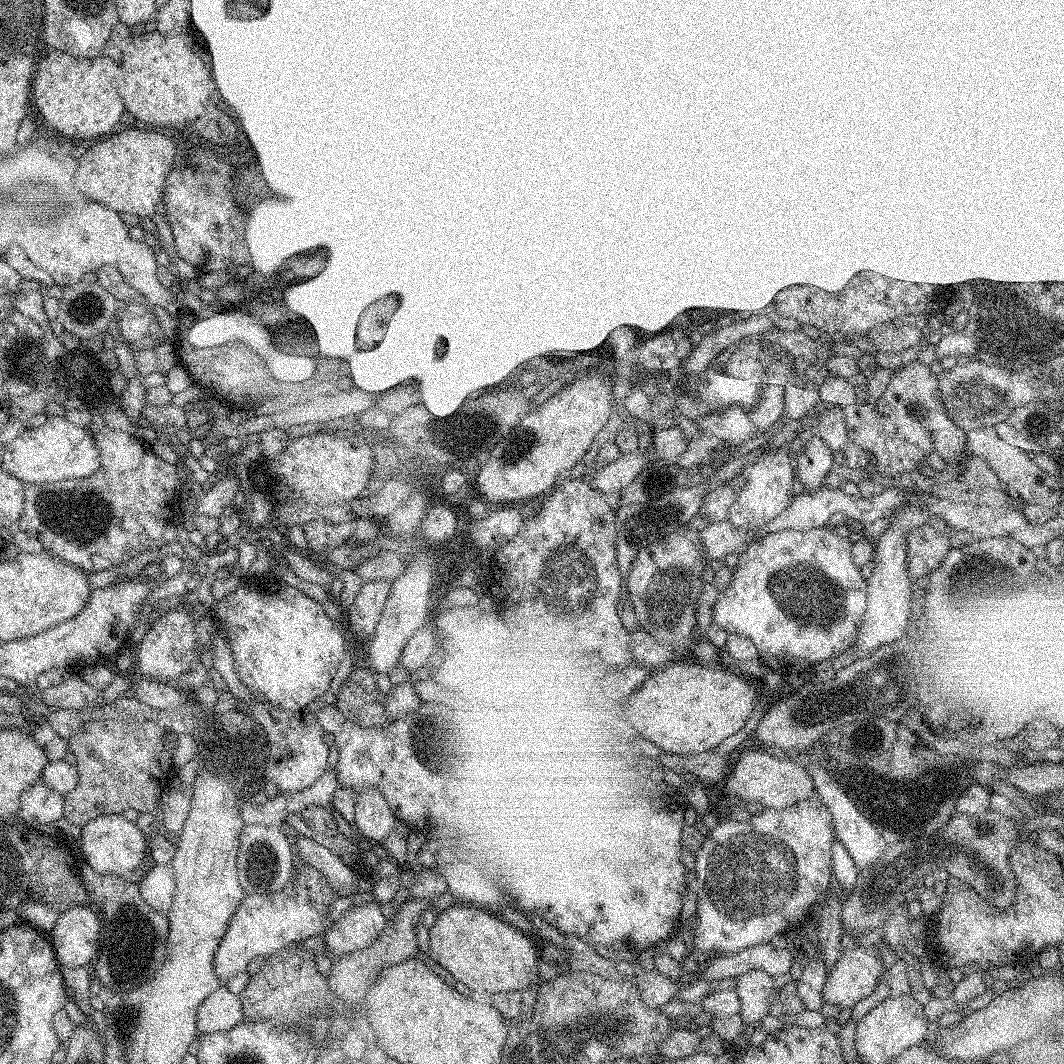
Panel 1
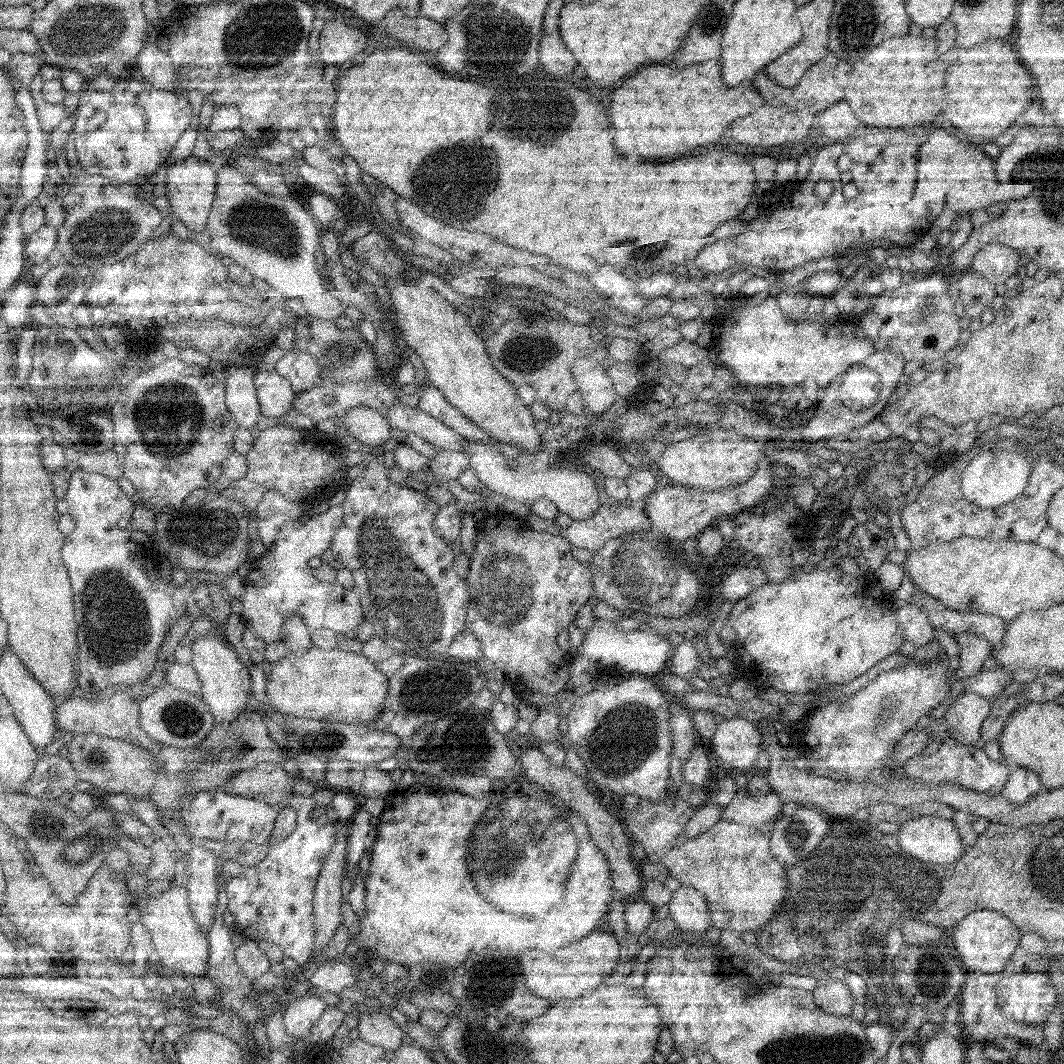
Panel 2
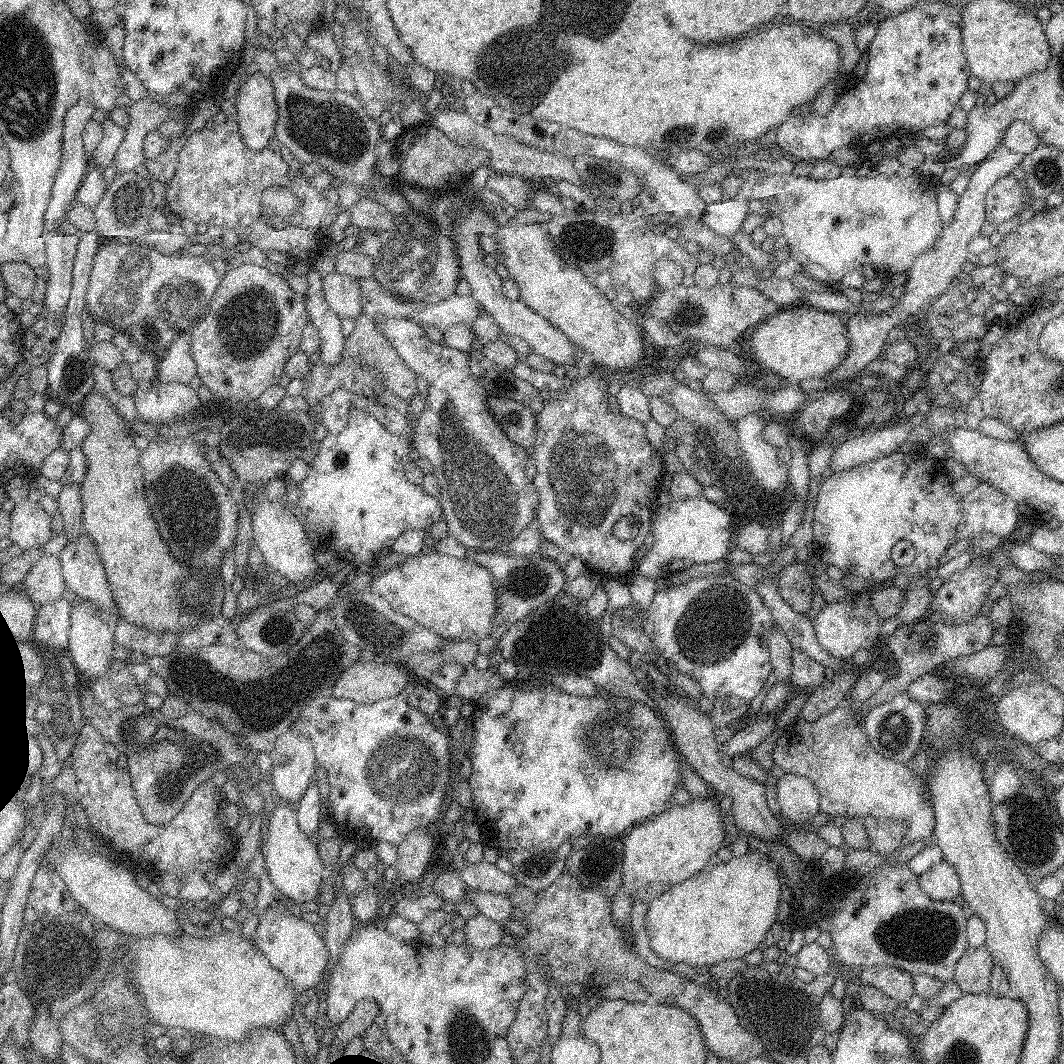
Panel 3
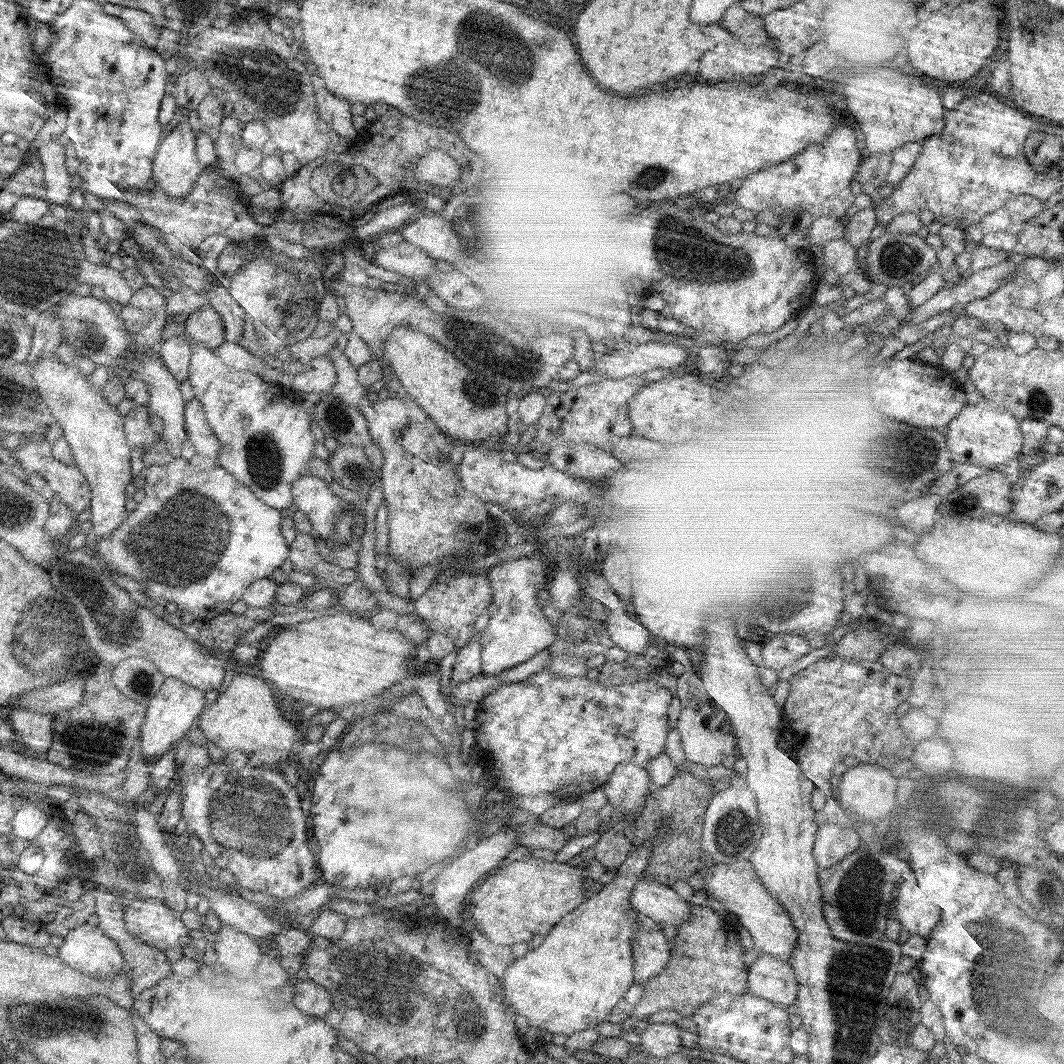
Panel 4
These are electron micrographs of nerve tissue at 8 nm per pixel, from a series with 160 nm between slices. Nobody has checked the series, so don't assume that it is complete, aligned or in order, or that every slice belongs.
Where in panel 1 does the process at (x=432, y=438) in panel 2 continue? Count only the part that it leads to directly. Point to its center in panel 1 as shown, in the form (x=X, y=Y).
(x=733, y=425)

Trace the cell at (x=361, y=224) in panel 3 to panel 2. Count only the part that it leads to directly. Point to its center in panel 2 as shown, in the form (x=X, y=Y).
(x=322, y=306)

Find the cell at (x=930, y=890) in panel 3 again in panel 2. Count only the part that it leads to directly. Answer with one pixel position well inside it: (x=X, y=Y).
(x=833, y=997)

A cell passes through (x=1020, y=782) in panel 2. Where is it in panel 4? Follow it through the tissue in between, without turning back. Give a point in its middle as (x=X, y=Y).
(x=934, y=757)

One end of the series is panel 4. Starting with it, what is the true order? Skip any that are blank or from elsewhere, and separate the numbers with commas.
4, 1, 3, 2

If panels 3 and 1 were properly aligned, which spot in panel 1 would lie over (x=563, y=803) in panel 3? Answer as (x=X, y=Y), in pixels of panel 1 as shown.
(x=597, y=912)

